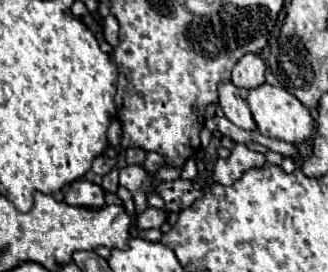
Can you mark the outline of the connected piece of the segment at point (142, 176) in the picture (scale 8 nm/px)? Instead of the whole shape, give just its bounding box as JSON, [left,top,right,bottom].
[119,165,153,213]

